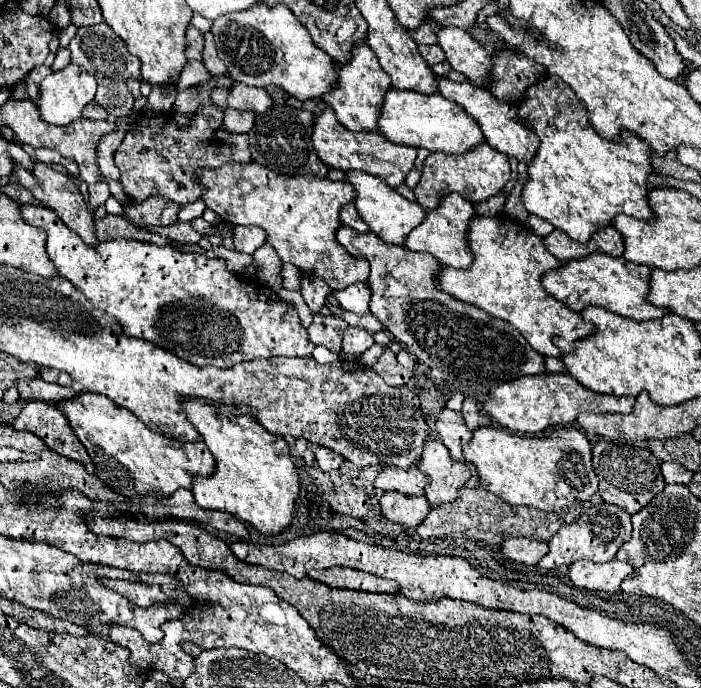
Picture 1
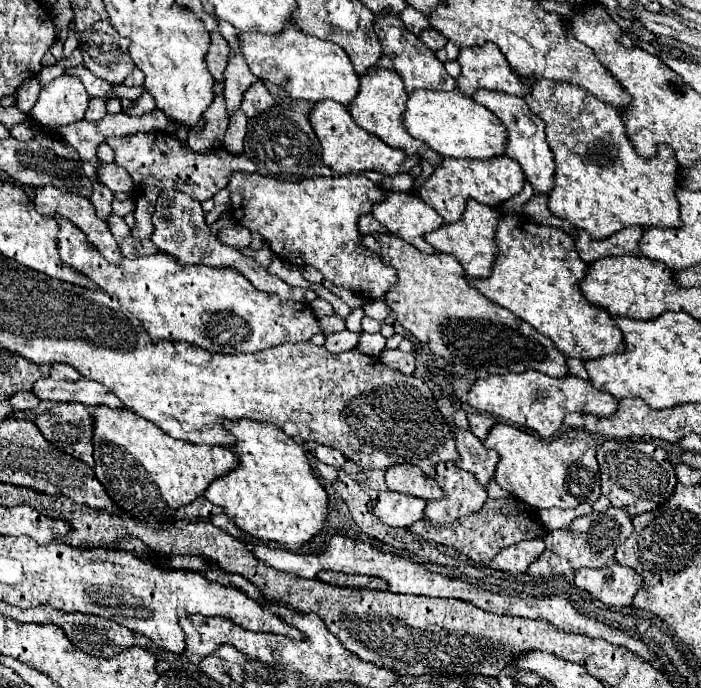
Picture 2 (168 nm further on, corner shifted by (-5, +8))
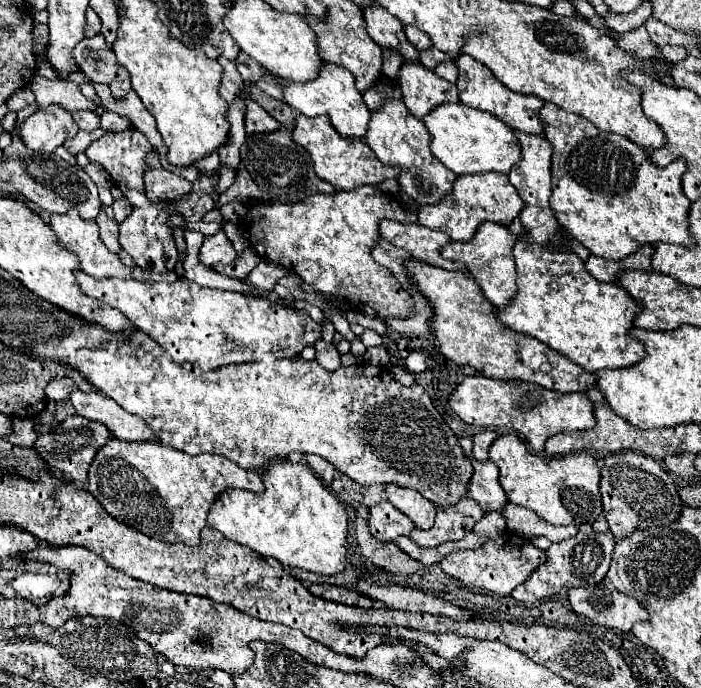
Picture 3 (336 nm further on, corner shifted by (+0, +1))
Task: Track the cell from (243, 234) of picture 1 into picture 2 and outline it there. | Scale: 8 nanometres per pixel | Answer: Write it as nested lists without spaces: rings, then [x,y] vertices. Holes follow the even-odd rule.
[[[234,226],[234,228],[224,228],[220,230],[220,240],[232,248],[240,246],[250,246],[252,242],[252,232],[244,226]]]

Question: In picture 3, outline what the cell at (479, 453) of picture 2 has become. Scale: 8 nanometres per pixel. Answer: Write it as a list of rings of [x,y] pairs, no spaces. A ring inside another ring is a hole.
[[[471,459],[471,463],[475,469],[471,483],[469,483],[471,499],[475,499],[483,511],[503,513],[509,499],[507,499],[501,483],[499,483],[497,467],[491,461],[481,463],[477,459]]]

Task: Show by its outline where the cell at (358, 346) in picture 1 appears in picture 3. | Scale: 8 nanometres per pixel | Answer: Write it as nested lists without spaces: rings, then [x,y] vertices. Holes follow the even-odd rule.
[[[323,339],[317,341],[317,349],[315,349],[315,359],[319,361],[321,367],[325,367],[327,371],[335,371],[339,369],[339,351],[337,351],[337,345],[331,345],[331,343],[325,343]]]

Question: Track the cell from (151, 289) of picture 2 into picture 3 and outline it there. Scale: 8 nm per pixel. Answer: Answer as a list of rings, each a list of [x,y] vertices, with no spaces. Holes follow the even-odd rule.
[[[79,271],[77,283],[85,295],[119,309],[135,327],[139,327],[143,333],[155,339],[175,363],[191,363],[203,371],[239,363],[299,357],[303,347],[315,345],[315,341],[321,339],[321,325],[315,323],[307,311],[271,303],[267,297],[255,299],[235,291],[199,287],[197,283],[183,277],[175,283],[141,283],[135,279],[93,279]]]

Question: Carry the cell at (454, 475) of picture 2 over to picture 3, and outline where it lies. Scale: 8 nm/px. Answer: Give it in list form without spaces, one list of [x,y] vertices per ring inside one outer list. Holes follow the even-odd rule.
[[[465,497],[455,507],[437,509],[435,525],[429,531],[413,529],[409,537],[419,547],[437,547],[447,541],[459,541],[473,529],[473,525],[481,517],[483,517],[483,511],[479,509],[479,505],[473,499]]]

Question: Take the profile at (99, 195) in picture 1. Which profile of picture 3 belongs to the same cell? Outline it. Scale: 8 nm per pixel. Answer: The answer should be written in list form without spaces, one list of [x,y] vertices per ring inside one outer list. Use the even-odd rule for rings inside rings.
[[[101,209],[99,211],[99,217],[95,219],[97,221],[97,225],[99,225],[99,229],[101,229],[101,239],[103,239],[103,243],[109,247],[109,251],[111,253],[119,253],[119,225],[113,221],[113,219],[109,219],[107,215],[105,215],[105,211]]]

